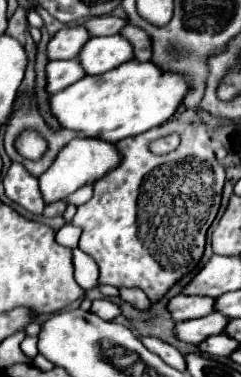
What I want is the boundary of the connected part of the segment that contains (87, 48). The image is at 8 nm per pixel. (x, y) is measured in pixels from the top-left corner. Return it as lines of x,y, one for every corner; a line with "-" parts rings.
122,35
94,37
84,45
78,59
88,75
100,75
130,61
132,47
130,41

